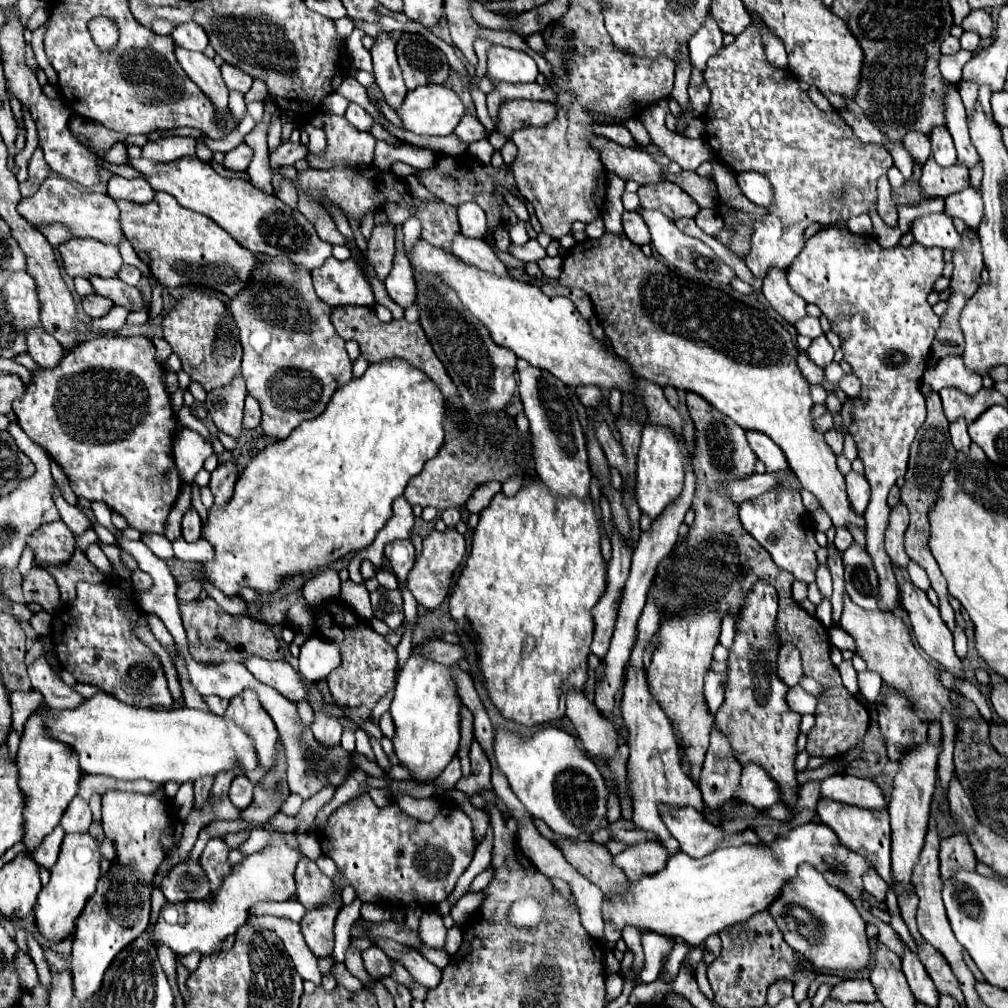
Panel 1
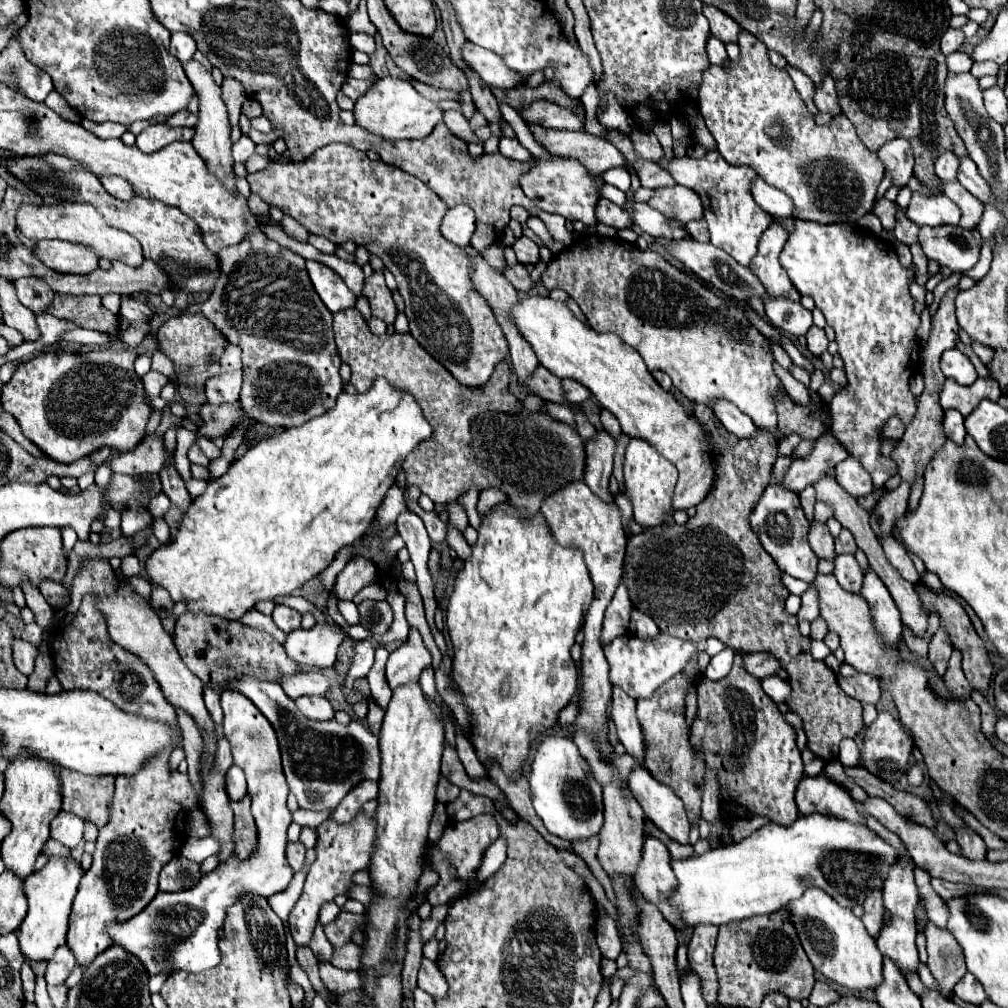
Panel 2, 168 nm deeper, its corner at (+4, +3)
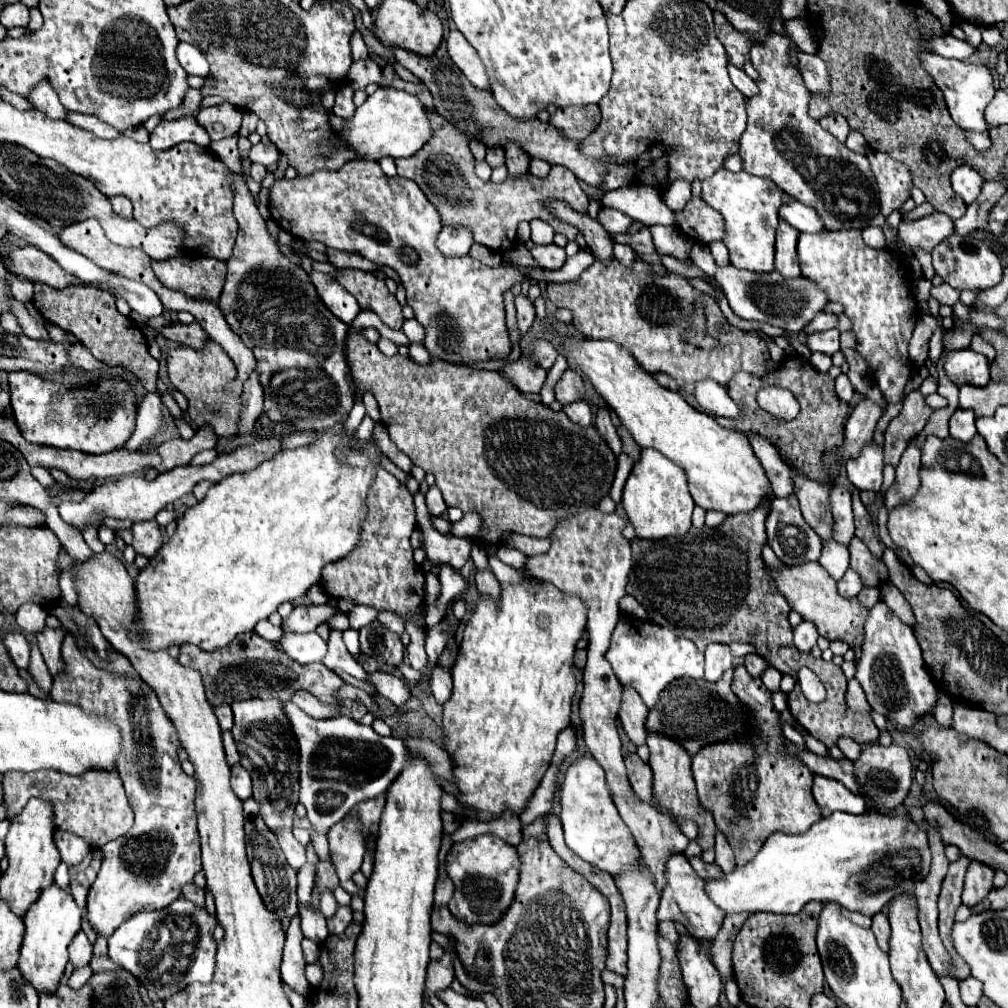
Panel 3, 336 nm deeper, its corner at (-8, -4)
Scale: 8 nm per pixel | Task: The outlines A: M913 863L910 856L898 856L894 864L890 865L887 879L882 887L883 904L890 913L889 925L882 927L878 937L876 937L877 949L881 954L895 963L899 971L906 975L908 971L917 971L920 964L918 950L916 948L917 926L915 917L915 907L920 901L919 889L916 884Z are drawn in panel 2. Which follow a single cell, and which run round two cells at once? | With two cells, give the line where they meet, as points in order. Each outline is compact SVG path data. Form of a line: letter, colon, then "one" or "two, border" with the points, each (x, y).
A: one

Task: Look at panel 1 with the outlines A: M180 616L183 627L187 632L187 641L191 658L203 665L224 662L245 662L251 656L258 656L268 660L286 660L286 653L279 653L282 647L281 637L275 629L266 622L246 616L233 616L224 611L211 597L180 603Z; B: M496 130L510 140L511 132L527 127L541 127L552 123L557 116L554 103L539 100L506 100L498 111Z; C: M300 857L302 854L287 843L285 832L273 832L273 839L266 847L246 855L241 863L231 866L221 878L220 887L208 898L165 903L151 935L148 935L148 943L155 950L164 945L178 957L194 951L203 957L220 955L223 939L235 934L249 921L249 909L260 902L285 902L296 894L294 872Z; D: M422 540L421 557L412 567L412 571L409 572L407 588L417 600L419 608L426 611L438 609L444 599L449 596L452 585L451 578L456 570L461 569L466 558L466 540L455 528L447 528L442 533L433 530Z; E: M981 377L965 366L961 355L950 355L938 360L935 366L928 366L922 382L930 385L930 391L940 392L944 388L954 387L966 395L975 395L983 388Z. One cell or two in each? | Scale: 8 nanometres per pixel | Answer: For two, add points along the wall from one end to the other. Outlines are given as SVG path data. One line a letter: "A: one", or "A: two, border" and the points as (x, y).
A: one
B: one
C: one
D: one
E: one

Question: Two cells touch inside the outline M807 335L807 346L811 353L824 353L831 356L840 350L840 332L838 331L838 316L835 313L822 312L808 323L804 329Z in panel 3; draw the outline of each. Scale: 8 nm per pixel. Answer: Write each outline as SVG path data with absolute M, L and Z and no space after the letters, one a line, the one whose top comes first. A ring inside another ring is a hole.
M822 312L816 315L816 317L808 323L808 327L804 329L806 335L811 333L828 331L828 329L838 328L838 316L835 313Z
M838 328L828 329L828 331L820 331L807 335L807 346L811 353L824 353L831 356L840 350L840 332Z

